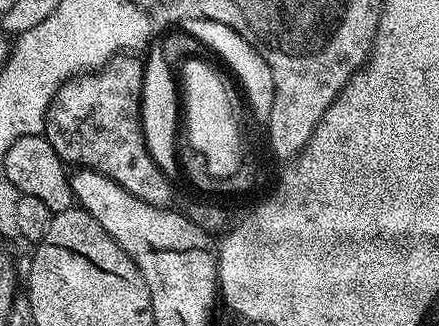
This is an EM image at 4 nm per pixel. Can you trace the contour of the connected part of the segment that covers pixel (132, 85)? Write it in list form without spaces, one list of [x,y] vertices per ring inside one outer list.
[[[121,53],[104,64],[100,70],[64,83],[53,97],[48,113],[44,116],[43,136],[50,141],[50,145],[54,145],[54,153],[58,153],[58,157],[65,164],[102,173],[118,181],[118,185],[122,185],[126,193],[134,193],[134,197],[155,207],[167,207],[173,202],[171,199],[174,183],[169,176],[164,175],[148,152],[143,123],[140,120],[143,73],[144,64],[135,54]]]

